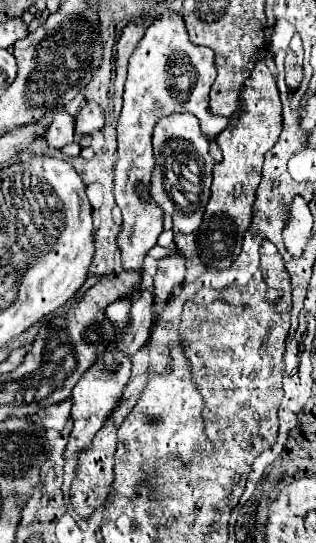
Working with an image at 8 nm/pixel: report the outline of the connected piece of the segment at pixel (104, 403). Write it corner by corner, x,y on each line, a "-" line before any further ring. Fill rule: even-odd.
116,354
116,360
120,362
116,372
108,372
104,370
104,366
100,366
100,360
96,366
92,366
92,370
88,370
88,374
84,374
84,378
80,378
80,382
74,386
72,390
72,420
74,420
74,428
70,432
70,440
64,452
64,458
72,458
74,454
82,452
84,448
88,448
88,444
92,442
92,438
96,436
96,432
104,426
108,414
114,410
116,400
122,396
122,390
130,378
130,360
124,358
122,354

